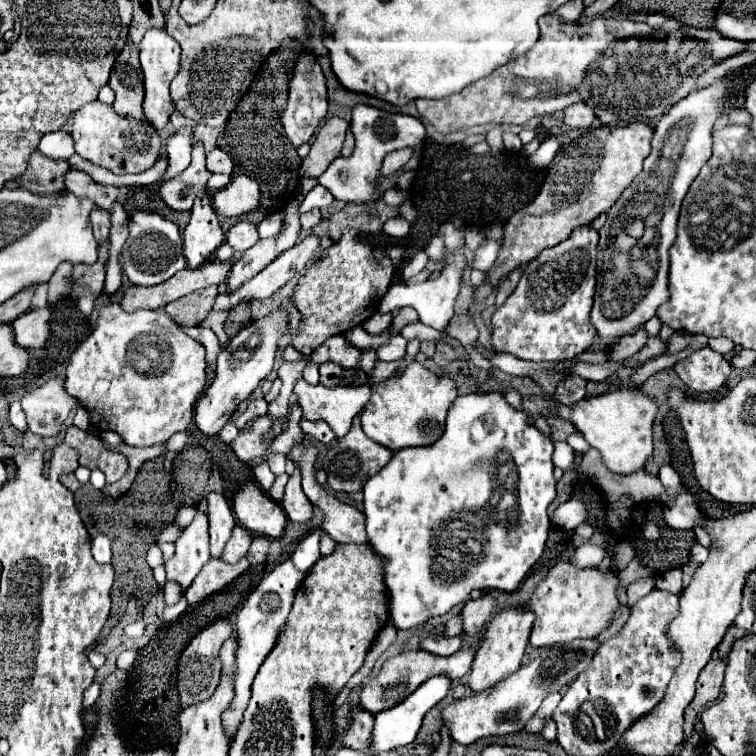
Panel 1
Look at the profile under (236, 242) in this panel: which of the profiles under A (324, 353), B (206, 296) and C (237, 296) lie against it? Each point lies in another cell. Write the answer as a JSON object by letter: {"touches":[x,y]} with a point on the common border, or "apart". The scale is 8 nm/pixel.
{"A":"apart","B":"apart","C":"apart"}

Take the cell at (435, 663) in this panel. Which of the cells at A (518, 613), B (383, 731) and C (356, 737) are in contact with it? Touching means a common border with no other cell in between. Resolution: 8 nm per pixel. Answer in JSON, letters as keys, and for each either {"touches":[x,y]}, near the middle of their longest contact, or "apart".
{"A":{"touches":[473,656]},"B":{"touches":[415,689]},"C":{"touches":[368,711]}}

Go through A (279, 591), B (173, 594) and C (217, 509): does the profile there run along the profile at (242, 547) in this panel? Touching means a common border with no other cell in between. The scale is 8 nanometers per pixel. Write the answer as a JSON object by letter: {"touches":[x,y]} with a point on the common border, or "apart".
{"A":"apart","B":"apart","C":{"touches":[227,540]}}

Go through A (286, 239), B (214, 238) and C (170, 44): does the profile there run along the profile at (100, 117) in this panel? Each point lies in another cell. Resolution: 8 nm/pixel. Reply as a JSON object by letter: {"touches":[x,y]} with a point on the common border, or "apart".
{"A":"apart","B":"apart","C":{"touches":[150,125]}}

